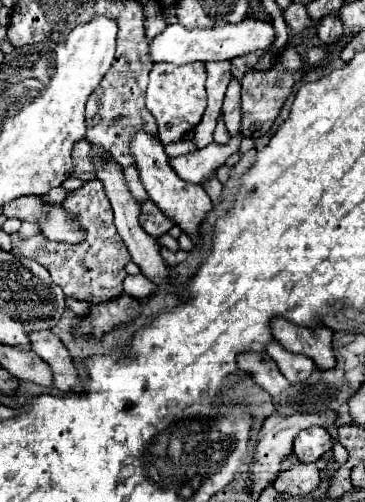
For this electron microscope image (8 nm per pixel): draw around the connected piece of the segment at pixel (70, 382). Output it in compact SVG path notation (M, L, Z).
M51 330L33 332L29 338L31 338L31 350L53 368L53 380L57 390L81 394L83 384L79 382L73 358L63 346L63 342Z

